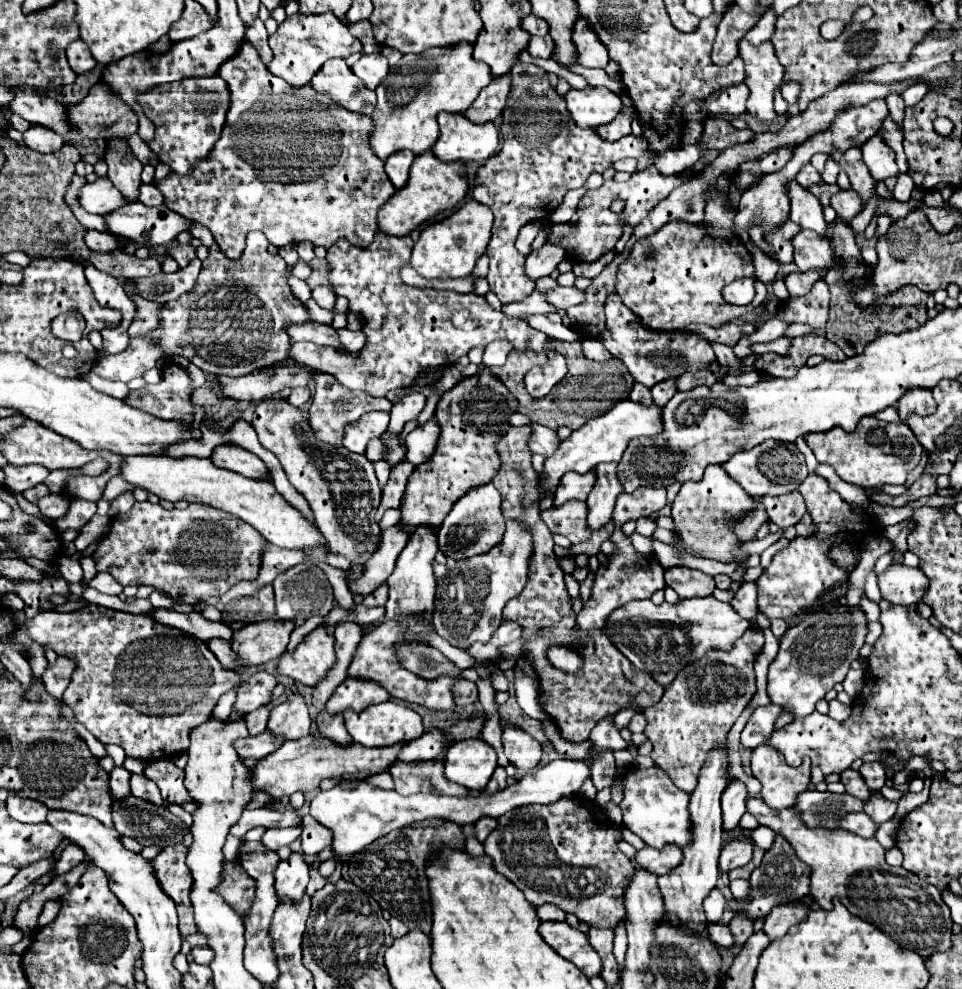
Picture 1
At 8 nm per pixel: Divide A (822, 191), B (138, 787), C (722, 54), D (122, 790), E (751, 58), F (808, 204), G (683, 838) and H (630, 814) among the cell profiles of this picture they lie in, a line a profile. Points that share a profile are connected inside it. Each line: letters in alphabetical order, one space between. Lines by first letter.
A
B
C
D
E
F
G H

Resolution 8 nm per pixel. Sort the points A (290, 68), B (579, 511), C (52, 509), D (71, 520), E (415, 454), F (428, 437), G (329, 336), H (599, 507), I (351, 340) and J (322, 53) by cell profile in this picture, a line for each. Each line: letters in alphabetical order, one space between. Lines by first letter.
A J
B
C
D
E F
G
H
I

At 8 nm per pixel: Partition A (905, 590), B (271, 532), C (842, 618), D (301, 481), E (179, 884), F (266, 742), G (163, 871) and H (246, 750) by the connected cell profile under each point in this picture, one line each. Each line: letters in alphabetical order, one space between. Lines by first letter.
A
B
C
D
E G
F H

